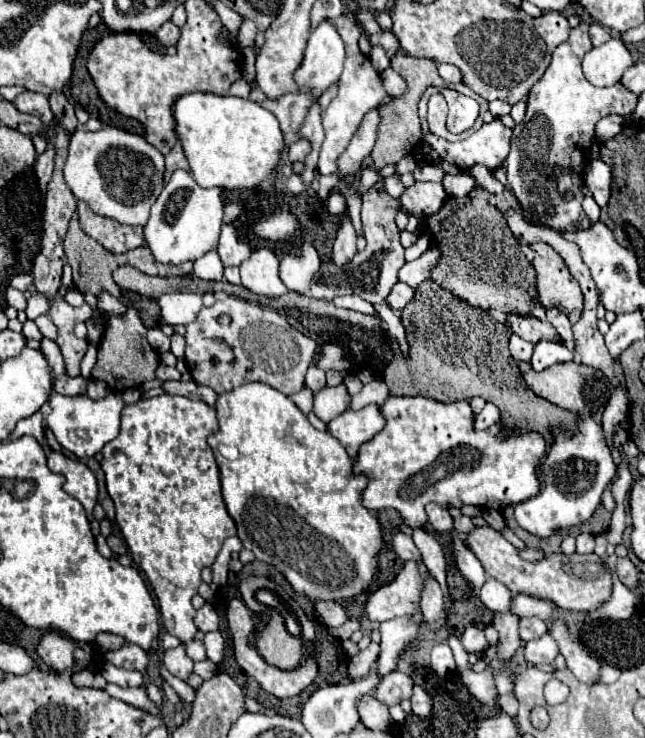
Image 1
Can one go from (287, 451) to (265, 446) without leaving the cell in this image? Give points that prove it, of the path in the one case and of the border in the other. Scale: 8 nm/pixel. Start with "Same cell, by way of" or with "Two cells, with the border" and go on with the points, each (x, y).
Same cell, by way of (275, 450)

